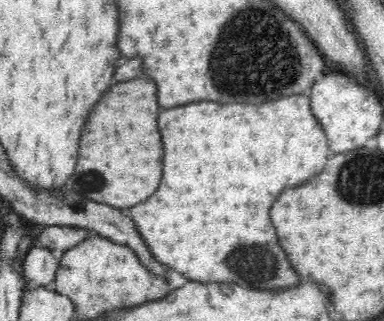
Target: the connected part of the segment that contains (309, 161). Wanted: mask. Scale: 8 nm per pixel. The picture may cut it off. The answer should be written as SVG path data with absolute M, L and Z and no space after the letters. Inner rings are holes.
M290 95L284 97L280 101L272 101L272 103L260 103L260 105L250 105L250 103L228 103L228 105L220 105L220 103L190 103L190 105L182 105L182 107L174 107L174 109L164 109L158 117L158 127L162 131L162 139L164 139L164 177L162 183L158 187L158 191L148 197L148 201L138 203L136 207L130 209L130 217L138 227L142 239L148 243L152 255L164 263L170 265L172 269L180 271L188 279L194 279L194 282L202 283L244 283L244 287L260 287L264 291L272 291L276 287L296 287L298 283L298 273L290 267L286 253L280 249L278 245L278 237L276 231L272 227L270 221L270 207L276 201L276 197L288 189L288 187L296 187L302 181L318 175L324 165L326 165L326 157L328 157L328 139L324 135L324 129L320 127L320 123L316 123L316 117L312 115L310 109L310 99L306 95Z

